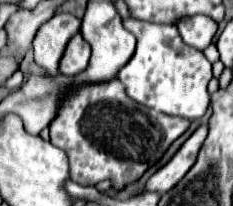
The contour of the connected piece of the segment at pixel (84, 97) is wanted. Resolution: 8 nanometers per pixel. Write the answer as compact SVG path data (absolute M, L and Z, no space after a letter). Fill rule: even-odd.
M114 78L110 82L82 86L76 92L72 92L68 100L60 104L58 116L50 124L50 142L68 154L70 176L74 182L82 186L94 186L102 180L110 180L112 190L122 190L124 186L136 182L150 166L154 166L170 148L170 144L188 130L188 126L190 126L190 120L184 120L178 116L164 116L162 112L144 108L144 104L136 104L124 92L124 86L120 84L120 80Z

